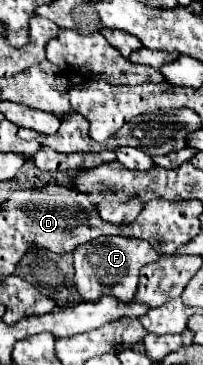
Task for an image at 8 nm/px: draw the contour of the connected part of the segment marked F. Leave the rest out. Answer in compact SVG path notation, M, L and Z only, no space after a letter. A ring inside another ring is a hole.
M130 237L94 239L90 243L84 243L82 247L76 247L72 253L74 253L74 269L76 269L74 285L84 301L98 301L104 295L116 297L118 301L124 303L132 301L134 291L138 289L140 267L158 259L150 243L142 239L130 239Z

